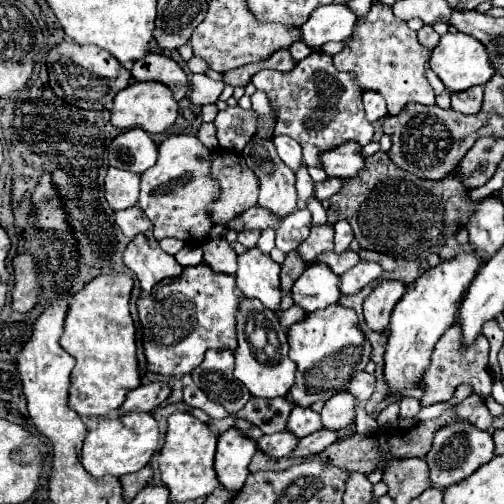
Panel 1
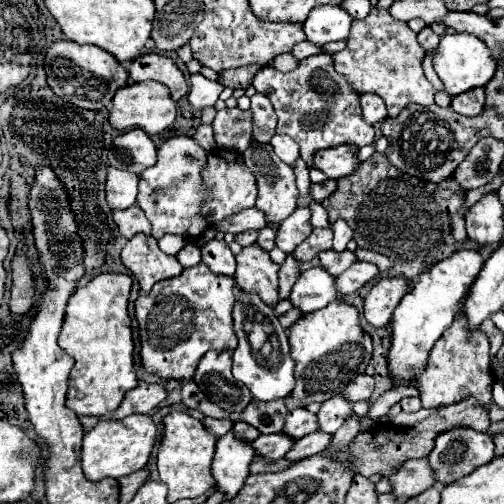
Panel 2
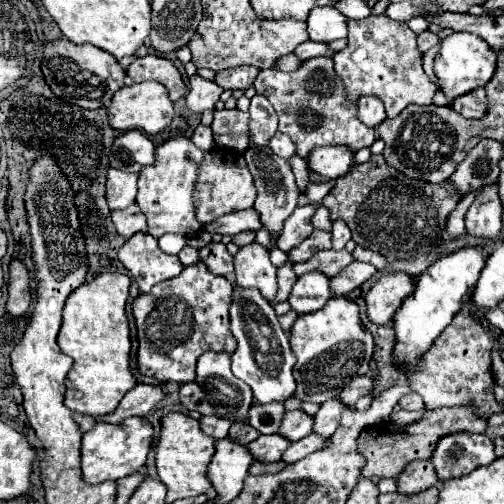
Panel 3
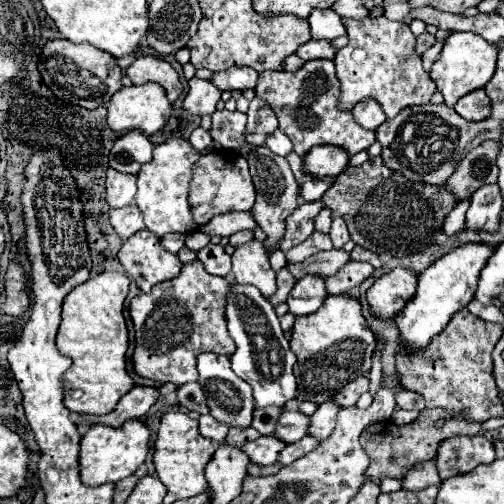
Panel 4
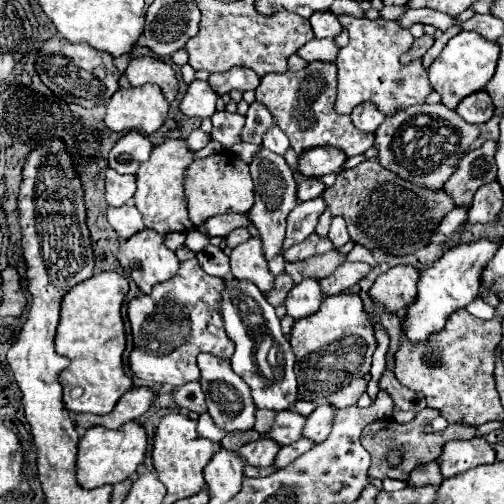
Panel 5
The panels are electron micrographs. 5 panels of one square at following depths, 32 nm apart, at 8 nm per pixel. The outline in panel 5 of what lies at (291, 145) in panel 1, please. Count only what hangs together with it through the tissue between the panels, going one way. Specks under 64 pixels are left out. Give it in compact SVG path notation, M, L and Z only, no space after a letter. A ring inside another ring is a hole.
M272 126L262 134L262 146L276 154L284 154L290 148L290 142L288 136L278 126Z

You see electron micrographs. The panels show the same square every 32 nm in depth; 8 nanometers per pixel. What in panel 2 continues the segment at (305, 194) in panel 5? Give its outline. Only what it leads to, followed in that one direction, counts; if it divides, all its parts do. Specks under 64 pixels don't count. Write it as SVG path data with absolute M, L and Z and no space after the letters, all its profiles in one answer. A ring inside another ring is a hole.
M326 180L322 184L312 184L310 186L310 198L316 202L322 202L336 190L336 180Z

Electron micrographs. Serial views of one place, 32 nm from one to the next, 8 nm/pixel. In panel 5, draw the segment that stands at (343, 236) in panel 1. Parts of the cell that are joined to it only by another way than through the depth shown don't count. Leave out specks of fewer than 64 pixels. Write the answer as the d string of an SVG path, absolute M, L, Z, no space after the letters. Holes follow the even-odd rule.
M340 216L332 218L332 226L330 226L330 232L328 232L328 238L334 244L334 248L340 248L342 244L346 244L350 240L346 224L344 224L344 218L340 218Z

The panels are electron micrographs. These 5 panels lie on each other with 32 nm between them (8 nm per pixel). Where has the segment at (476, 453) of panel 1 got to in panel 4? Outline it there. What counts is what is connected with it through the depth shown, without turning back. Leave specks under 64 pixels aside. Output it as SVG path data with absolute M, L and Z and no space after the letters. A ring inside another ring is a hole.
M460 436L460 438L450 438L440 444L438 456L436 456L436 468L440 472L440 478L452 478L458 474L466 474L474 470L480 464L490 464L494 462L494 446L490 440L484 436Z

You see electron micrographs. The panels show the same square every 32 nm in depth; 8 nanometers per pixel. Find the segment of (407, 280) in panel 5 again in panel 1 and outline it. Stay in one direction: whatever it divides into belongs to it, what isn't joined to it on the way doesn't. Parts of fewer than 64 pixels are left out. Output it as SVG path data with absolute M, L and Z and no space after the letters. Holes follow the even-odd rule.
M382 280L370 292L370 296L364 300L364 320L374 332L384 332L384 328L388 328L392 308L398 304L404 292L406 284L398 280Z

